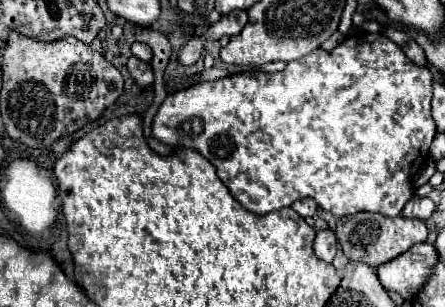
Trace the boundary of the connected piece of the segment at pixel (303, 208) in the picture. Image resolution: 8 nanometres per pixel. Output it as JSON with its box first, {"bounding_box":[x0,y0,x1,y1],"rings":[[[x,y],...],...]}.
{"bounding_box":[291,199,317,217],"rings":[[[299,199],[299,201],[295,201],[293,205],[291,205],[301,217],[313,217],[315,215],[315,211],[317,211],[317,203],[313,201],[313,199]]]}

